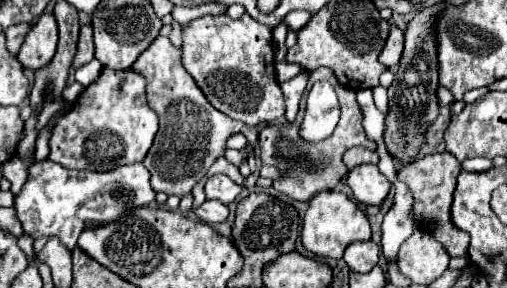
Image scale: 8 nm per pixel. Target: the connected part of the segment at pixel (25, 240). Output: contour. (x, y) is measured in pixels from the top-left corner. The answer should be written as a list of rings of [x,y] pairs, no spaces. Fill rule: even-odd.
[[[26,233],[18,237],[18,246],[26,254],[29,262],[35,260],[33,243],[34,243],[34,239]]]

